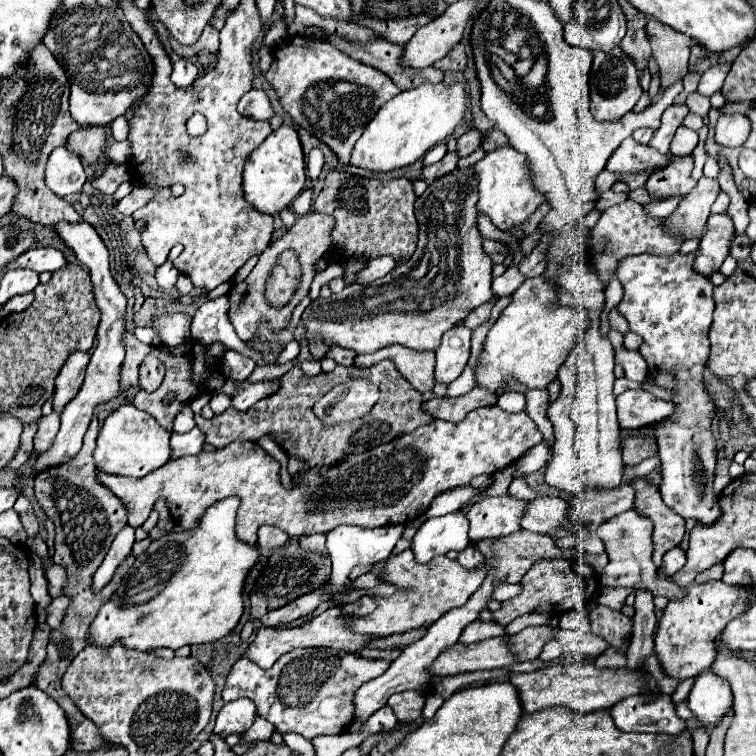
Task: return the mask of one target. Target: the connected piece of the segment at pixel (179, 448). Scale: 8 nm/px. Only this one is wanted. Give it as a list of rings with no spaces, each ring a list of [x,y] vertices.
[[[193,428],[185,434],[171,434],[171,448],[173,448],[173,458],[183,458],[183,456],[197,456],[203,450],[205,438],[199,428]]]

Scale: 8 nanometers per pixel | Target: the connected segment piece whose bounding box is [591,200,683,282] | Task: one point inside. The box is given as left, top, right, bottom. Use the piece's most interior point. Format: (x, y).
(624, 230)

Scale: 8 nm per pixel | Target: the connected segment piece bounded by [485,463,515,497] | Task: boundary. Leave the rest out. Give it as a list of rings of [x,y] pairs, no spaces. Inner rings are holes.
[[[515,463],[494,474],[495,483],[488,488],[486,497],[499,496],[507,493],[508,487],[512,481],[511,474],[515,468]]]

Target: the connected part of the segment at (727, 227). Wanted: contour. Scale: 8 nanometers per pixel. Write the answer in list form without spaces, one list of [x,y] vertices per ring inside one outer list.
[[[725,214],[709,216],[707,232],[699,242],[699,250],[695,252],[695,272],[709,276],[717,272],[723,260],[729,254],[729,244],[735,236],[731,218]]]

